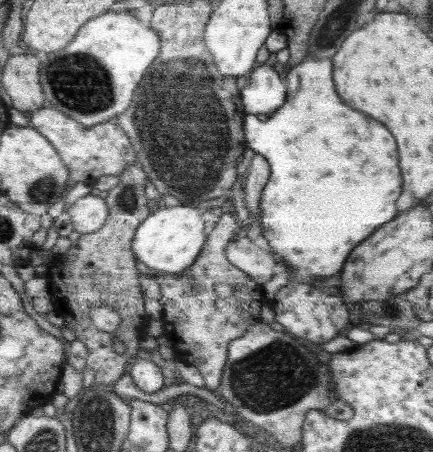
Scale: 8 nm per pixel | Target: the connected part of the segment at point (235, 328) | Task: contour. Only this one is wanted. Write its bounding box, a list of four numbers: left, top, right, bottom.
[157,207,265,392]

